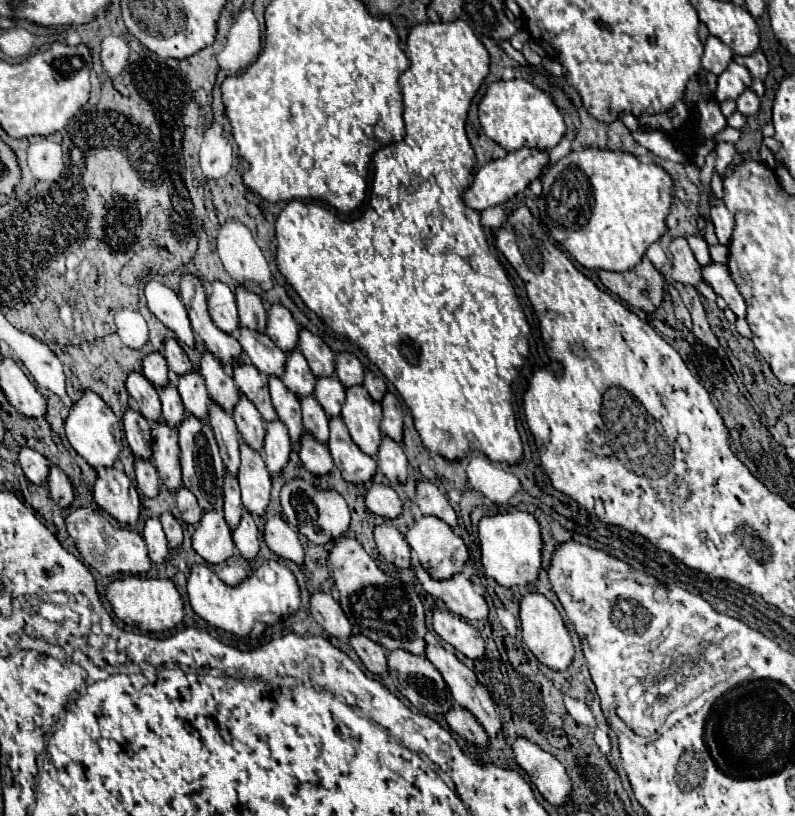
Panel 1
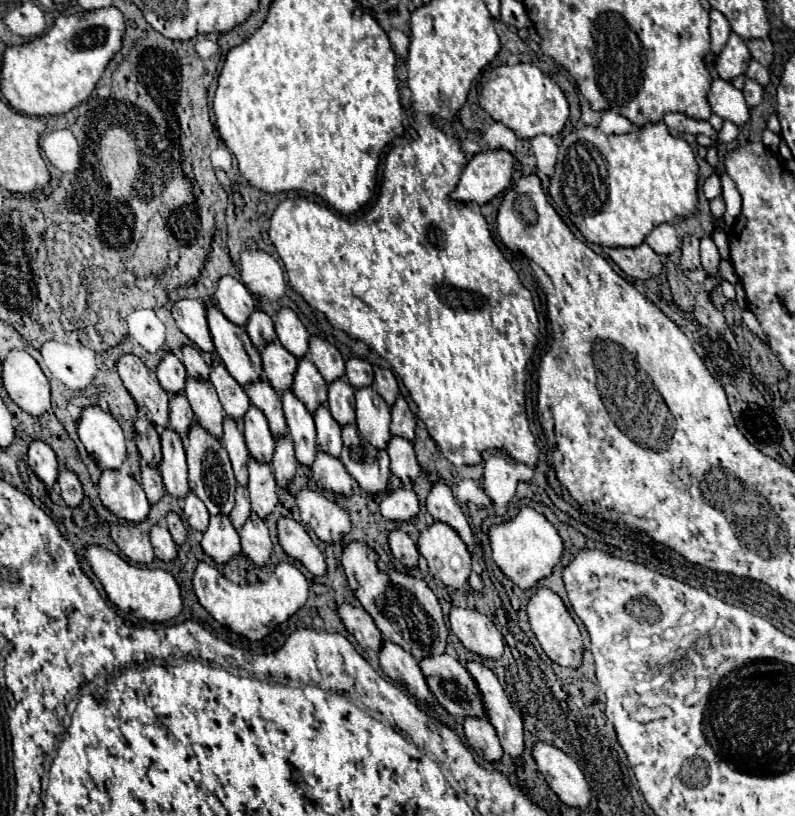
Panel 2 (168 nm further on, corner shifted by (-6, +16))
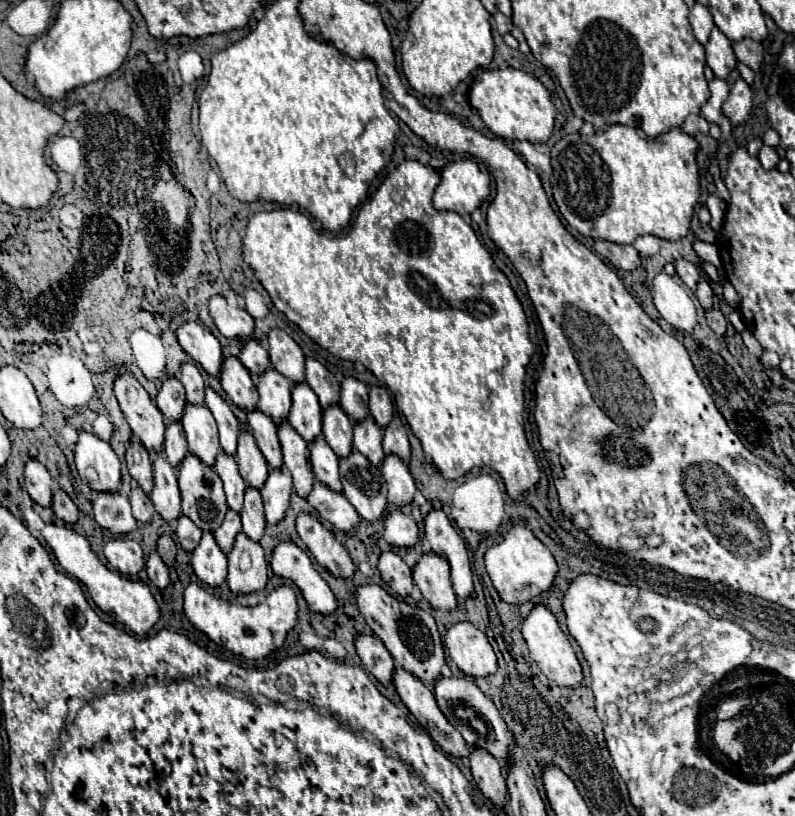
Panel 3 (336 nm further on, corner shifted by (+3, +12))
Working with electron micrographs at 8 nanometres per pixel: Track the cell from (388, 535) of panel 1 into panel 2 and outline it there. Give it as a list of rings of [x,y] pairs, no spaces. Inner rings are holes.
[[[391,530],[391,534],[389,534],[389,546],[391,546],[393,556],[401,564],[405,564],[407,568],[415,568],[417,566],[417,558],[419,558],[417,546],[415,546],[415,542],[405,532]]]

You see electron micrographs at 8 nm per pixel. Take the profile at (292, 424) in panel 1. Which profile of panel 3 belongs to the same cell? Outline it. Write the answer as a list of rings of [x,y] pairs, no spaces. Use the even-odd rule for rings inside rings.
[[[288,422],[280,424],[278,438],[284,452],[284,468],[292,474],[292,480],[294,480],[294,492],[300,498],[306,498],[314,484],[314,472],[308,460],[310,458],[308,444]]]

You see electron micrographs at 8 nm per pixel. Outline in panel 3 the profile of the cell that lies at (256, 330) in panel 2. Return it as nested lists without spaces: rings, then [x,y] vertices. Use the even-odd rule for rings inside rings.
[[[248,340],[240,352],[240,362],[244,364],[244,368],[254,376],[258,378],[266,368],[270,368],[270,358],[268,358],[268,352],[266,348],[258,342],[258,340]]]

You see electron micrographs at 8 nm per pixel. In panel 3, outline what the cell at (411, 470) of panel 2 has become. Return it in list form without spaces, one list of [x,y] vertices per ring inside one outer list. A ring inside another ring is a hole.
[[[386,456],[382,462],[382,474],[388,484],[388,502],[402,508],[414,500],[416,484],[408,466],[398,456]]]

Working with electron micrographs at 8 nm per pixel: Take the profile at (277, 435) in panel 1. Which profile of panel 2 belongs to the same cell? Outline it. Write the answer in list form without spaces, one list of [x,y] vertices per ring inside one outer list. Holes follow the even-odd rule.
[[[279,436],[275,440],[275,454],[273,454],[271,466],[275,472],[277,486],[285,486],[293,478],[295,468],[297,468],[297,458],[295,458],[293,442],[289,436]]]

